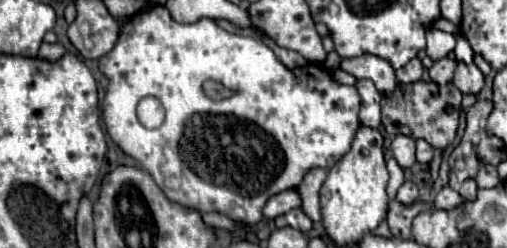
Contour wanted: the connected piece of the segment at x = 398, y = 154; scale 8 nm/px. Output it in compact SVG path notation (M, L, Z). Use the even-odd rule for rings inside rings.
M397 135L391 141L391 153L401 167L411 167L415 163L415 139L407 135Z

